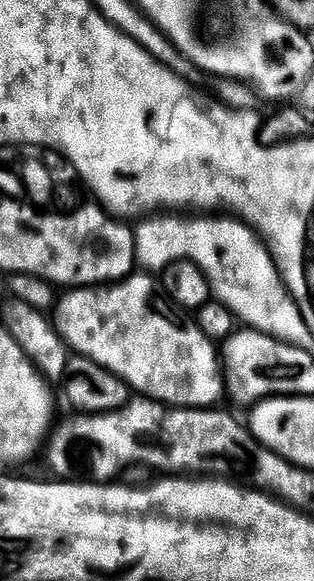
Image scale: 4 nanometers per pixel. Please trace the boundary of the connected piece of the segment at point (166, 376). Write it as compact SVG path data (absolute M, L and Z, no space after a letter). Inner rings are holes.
M133 273L127 279L121 279L111 285L93 285L90 287L82 287L79 289L72 289L67 292L68 295L59 300L54 308L54 326L60 338L68 344L69 348L77 356L94 361L98 365L102 365L110 373L118 376L123 383L128 384L129 388L137 396L145 399L154 399L157 403L163 403L173 409L212 409L217 406L216 403L226 391L226 384L224 381L224 372L222 370L222 359L218 354L218 347L213 340L207 339L202 333L202 329L196 324L195 318L189 317L183 310L177 308L176 304L164 294L161 284L156 283L151 274L148 273Z

